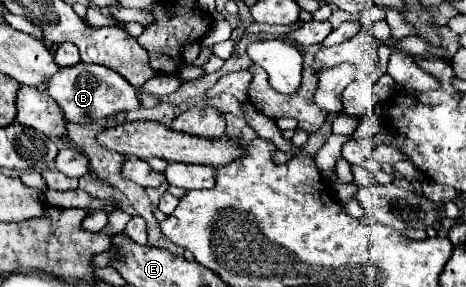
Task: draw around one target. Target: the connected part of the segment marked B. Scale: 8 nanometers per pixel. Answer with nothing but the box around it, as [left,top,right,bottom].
[41,63,139,123]

